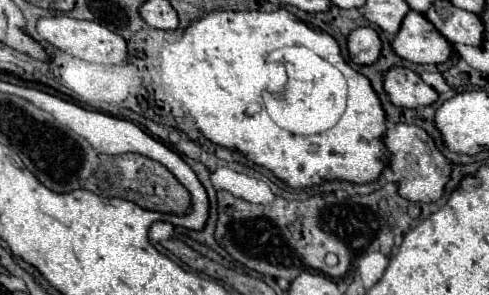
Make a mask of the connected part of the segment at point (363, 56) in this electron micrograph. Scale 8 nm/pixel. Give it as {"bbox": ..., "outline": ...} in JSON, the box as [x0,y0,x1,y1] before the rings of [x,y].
{"bbox":[348,26,382,64],"outline":[[[370,26],[356,28],[348,36],[348,50],[350,50],[352,62],[356,62],[356,64],[374,64],[380,58],[382,40],[376,34],[376,30],[370,28]]]}

